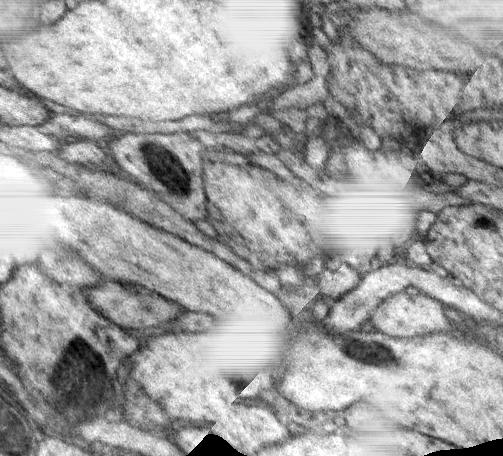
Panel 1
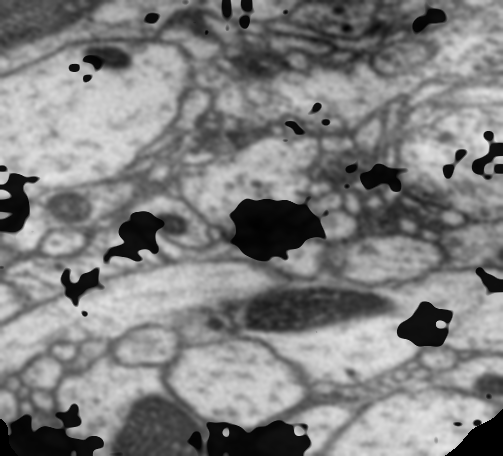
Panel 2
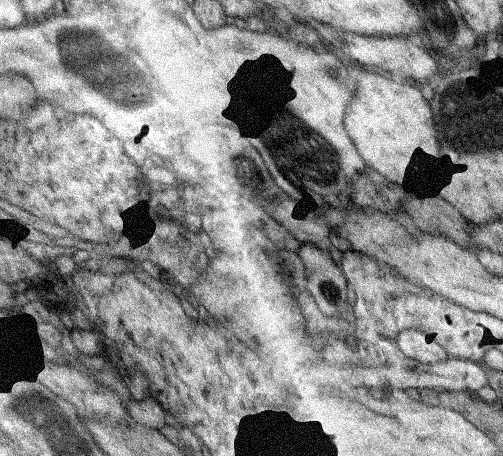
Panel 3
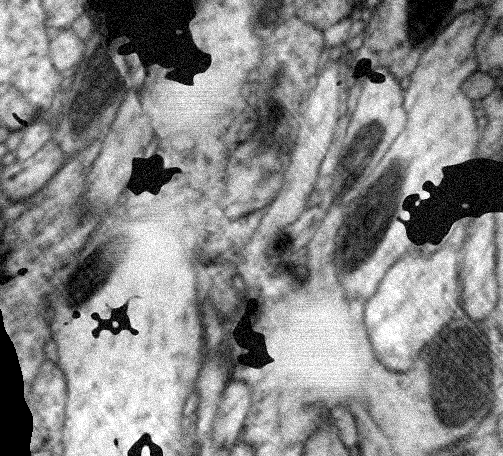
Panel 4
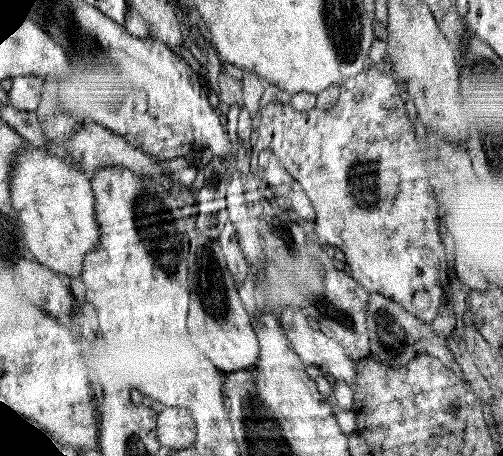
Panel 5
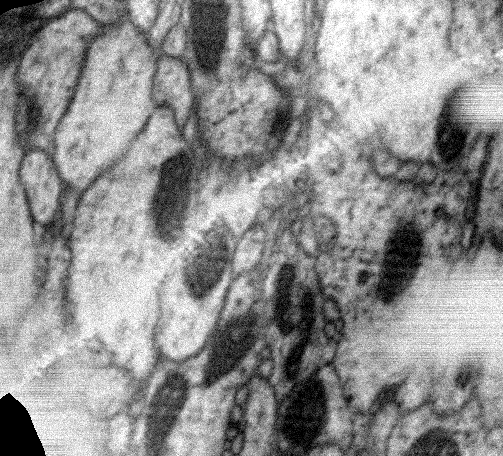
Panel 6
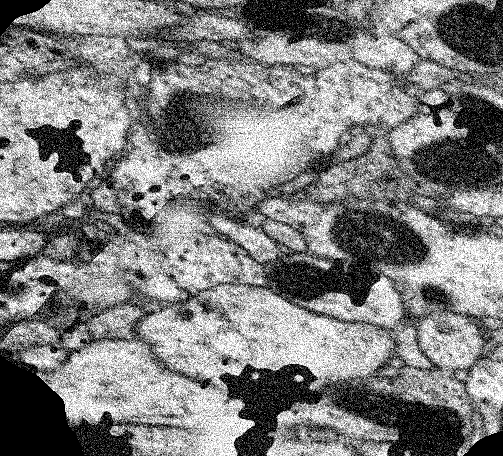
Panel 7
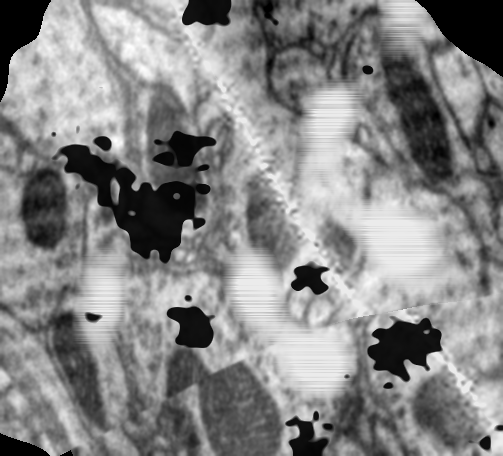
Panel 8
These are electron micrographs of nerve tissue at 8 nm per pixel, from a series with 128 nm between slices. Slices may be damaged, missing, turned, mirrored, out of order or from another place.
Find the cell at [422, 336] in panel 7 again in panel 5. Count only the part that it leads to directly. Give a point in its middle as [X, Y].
[174, 428]

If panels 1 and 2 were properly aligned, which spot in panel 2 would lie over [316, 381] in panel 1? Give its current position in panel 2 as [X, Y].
[377, 346]

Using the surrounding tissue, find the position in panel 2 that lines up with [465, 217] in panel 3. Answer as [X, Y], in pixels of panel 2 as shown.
[98, 370]

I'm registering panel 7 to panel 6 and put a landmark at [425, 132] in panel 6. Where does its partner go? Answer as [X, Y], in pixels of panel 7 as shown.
[124, 107]

